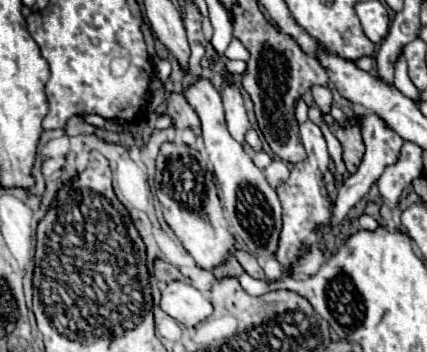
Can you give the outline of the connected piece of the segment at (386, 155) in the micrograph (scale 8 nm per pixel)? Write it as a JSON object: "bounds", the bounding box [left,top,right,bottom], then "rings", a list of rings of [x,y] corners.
{"bounds":[330,111,404,227],"rings":[[[370,111],[370,113],[362,113],[362,115],[354,115],[354,117],[350,117],[350,119],[344,119],[344,121],[338,123],[338,125],[342,125],[342,127],[358,125],[358,127],[360,127],[362,137],[364,137],[364,143],[366,143],[366,155],[364,155],[364,161],[362,161],[362,165],[358,167],[358,171],[356,171],[354,175],[350,175],[348,179],[344,179],[344,183],[340,185],[338,197],[336,197],[336,201],[334,201],[334,205],[332,205],[332,213],[330,213],[330,227],[336,227],[336,225],[340,225],[340,223],[346,219],[346,215],[348,215],[348,211],[354,207],[354,203],[358,203],[358,201],[370,191],[370,187],[378,181],[378,177],[382,175],[384,167],[396,161],[396,157],[398,157],[398,153],[400,153],[400,147],[402,147],[402,143],[404,143],[402,137],[400,137],[398,133],[394,133],[394,129],[390,129],[390,127],[386,125],[386,121],[384,121],[378,113],[372,113],[372,111]]]}

